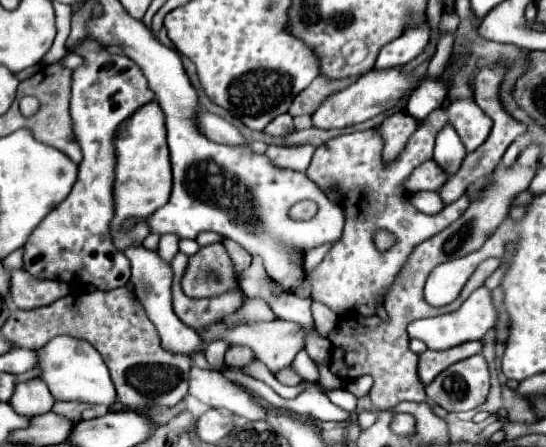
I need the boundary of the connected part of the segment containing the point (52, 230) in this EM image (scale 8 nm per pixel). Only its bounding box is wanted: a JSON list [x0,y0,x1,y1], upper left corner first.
[24,38,154,290]

